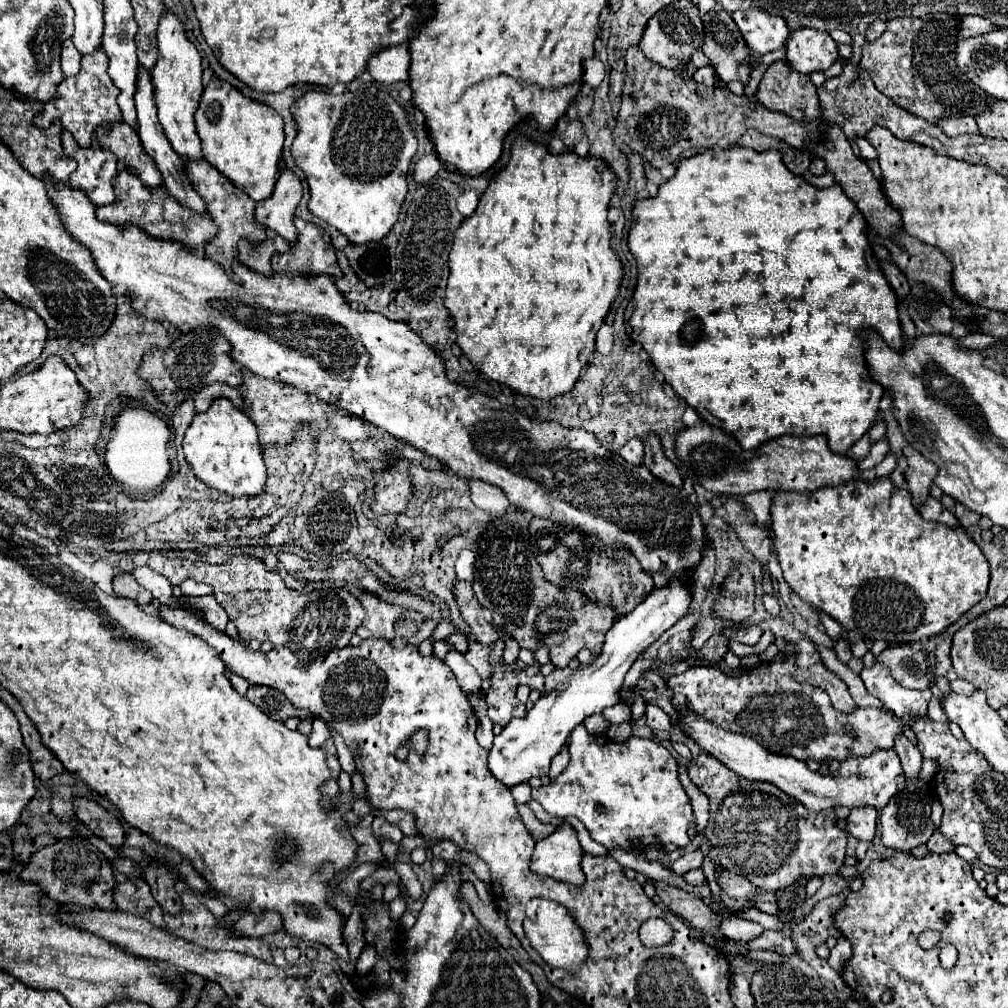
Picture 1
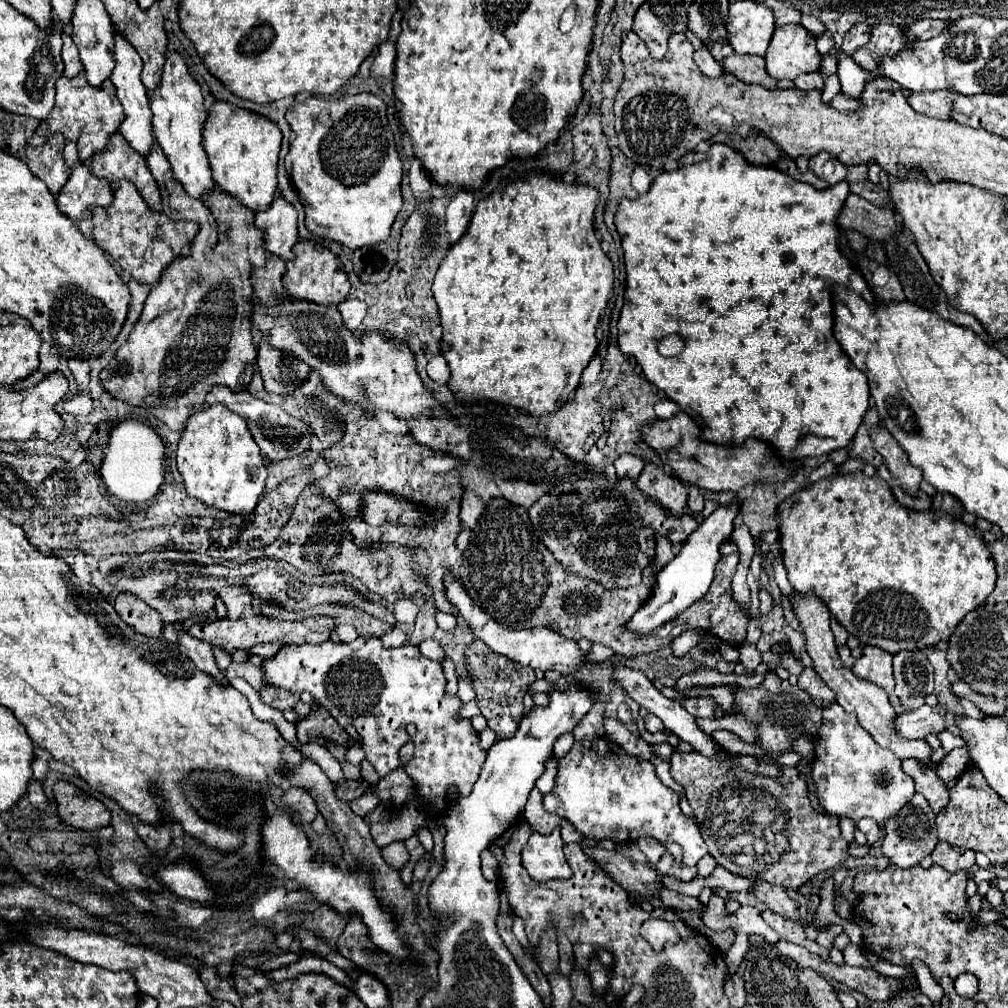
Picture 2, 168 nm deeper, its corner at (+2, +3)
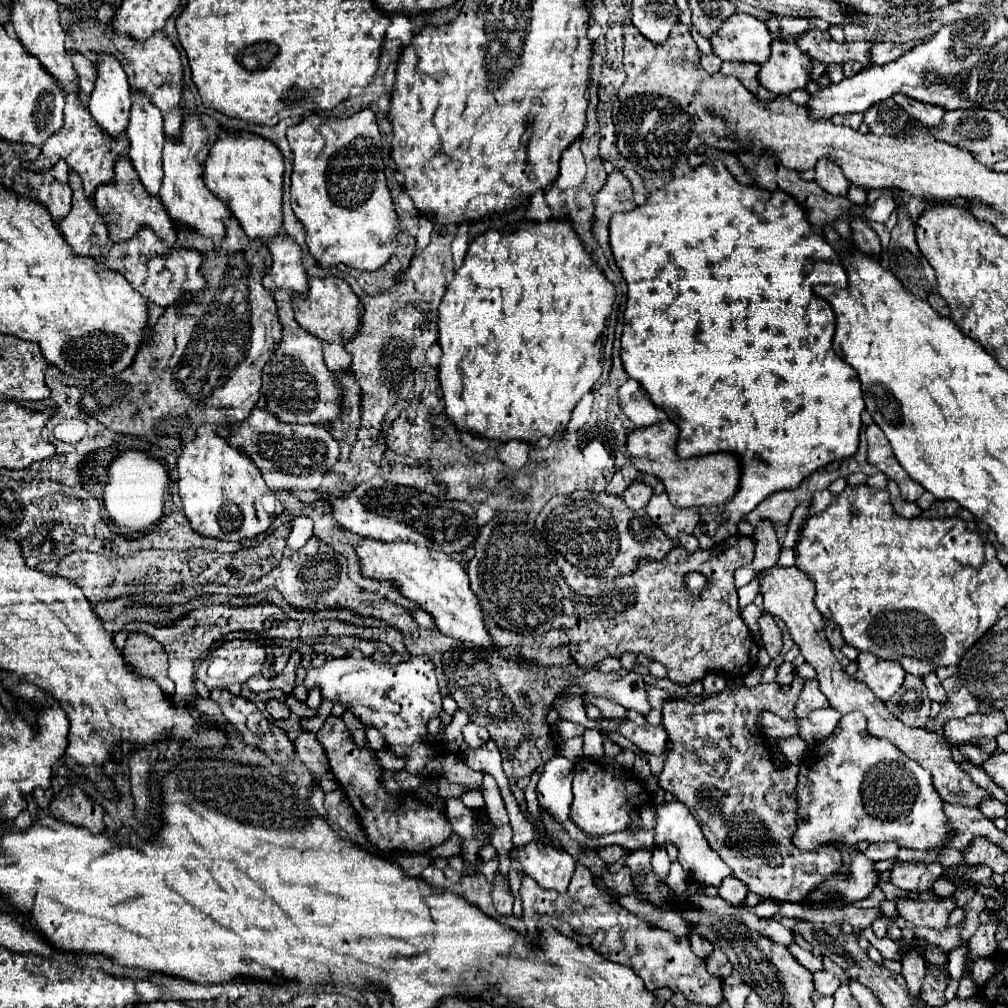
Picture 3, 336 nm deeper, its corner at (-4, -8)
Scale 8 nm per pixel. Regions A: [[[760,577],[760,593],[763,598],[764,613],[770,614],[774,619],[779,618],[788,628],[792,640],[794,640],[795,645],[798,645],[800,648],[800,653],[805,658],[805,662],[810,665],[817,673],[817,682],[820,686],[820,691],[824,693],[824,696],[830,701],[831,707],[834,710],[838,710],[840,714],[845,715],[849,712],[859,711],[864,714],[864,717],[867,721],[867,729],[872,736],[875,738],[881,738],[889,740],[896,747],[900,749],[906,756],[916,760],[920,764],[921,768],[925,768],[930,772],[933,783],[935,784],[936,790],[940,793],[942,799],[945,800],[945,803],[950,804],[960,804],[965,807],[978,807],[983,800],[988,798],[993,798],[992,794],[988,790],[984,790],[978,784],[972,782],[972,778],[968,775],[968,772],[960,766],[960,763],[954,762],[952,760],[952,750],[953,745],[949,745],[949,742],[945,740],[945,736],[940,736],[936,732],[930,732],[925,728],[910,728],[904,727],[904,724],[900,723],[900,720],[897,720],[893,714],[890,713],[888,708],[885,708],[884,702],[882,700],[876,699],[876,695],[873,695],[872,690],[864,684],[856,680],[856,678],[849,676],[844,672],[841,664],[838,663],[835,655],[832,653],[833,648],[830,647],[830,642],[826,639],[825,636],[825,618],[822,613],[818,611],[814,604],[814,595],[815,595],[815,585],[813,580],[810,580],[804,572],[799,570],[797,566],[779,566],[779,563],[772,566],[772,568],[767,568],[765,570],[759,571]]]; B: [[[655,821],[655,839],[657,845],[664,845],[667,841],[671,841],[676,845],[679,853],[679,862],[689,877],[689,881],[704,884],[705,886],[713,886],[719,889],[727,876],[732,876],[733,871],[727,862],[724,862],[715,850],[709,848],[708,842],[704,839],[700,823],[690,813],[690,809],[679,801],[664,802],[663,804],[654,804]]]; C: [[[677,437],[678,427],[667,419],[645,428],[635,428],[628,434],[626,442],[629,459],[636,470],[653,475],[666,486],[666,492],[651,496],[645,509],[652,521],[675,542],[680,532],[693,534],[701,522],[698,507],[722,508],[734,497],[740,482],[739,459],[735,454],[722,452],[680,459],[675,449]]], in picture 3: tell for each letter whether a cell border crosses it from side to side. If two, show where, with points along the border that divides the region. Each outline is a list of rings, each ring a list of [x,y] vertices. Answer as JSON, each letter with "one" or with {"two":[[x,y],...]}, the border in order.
{"A":"one","B":"one","C":{"two":[[667,492],[668,499],[677,507],[694,506],[697,509]]}}

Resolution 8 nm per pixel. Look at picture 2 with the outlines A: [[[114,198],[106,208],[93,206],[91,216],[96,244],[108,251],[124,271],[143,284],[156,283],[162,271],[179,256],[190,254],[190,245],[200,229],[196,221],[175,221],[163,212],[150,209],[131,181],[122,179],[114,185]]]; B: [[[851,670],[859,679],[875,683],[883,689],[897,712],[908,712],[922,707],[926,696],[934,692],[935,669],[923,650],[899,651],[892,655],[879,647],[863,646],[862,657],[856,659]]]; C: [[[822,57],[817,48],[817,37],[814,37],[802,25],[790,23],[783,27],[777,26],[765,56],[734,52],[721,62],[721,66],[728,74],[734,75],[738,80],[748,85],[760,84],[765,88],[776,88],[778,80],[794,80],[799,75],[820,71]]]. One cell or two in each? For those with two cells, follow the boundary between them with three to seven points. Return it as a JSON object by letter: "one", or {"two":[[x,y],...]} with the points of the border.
{"A":"one","B":{"two":[[893,655],[892,678],[894,680],[894,693],[901,702],[902,710]]},"C":{"two":[[764,56],[765,70],[777,80]]}}

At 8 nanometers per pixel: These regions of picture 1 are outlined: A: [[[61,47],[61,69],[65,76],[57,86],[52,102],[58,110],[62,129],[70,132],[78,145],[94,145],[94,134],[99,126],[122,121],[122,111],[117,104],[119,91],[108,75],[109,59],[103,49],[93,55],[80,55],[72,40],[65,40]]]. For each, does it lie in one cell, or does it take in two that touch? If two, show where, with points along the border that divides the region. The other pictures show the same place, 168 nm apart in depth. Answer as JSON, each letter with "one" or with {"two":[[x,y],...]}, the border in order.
{"A":{"two":[[82,55],[78,71],[74,75],[65,77]]}}

